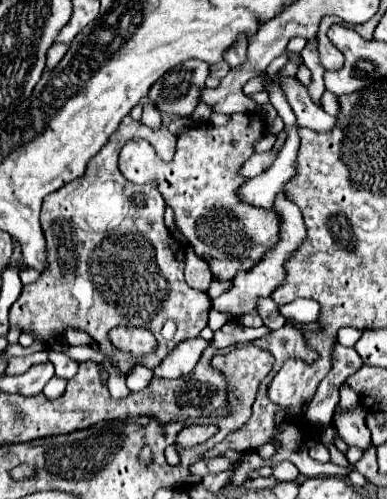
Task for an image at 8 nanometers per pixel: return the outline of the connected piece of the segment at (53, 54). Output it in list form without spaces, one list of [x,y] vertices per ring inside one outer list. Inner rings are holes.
[[[55,43],[55,45],[47,51],[47,67],[53,69],[53,67],[61,61],[61,57],[65,55],[65,51],[67,51],[67,47],[63,47],[61,43]]]

